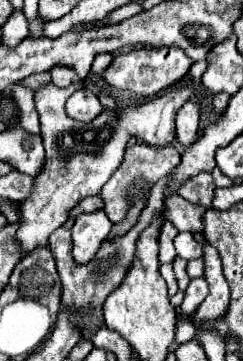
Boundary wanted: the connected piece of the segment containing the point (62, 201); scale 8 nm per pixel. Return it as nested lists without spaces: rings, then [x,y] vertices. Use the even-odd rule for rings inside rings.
[[[50,83],[36,89],[36,111],[40,115],[40,135],[46,149],[46,161],[42,171],[34,177],[30,195],[20,205],[16,241],[20,243],[24,253],[44,247],[48,243],[48,237],[66,223],[68,213],[78,205],[78,201],[88,195],[100,195],[100,189],[122,163],[126,143],[132,135],[152,147],[170,145],[176,139],[176,111],[194,93],[194,89],[182,87],[180,91],[170,91],[168,95],[152,99],[138,107],[118,109],[116,113],[102,111],[92,123],[76,123],[74,119],[68,119],[65,104],[69,96],[80,88],[82,85],[79,83],[66,88]]]

